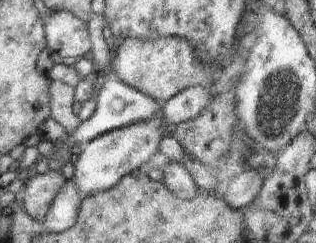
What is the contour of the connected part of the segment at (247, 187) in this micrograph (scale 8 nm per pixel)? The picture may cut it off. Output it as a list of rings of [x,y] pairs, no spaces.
[[[256,169],[236,175],[228,185],[223,201],[232,209],[240,210],[248,206],[260,192],[263,179]]]

